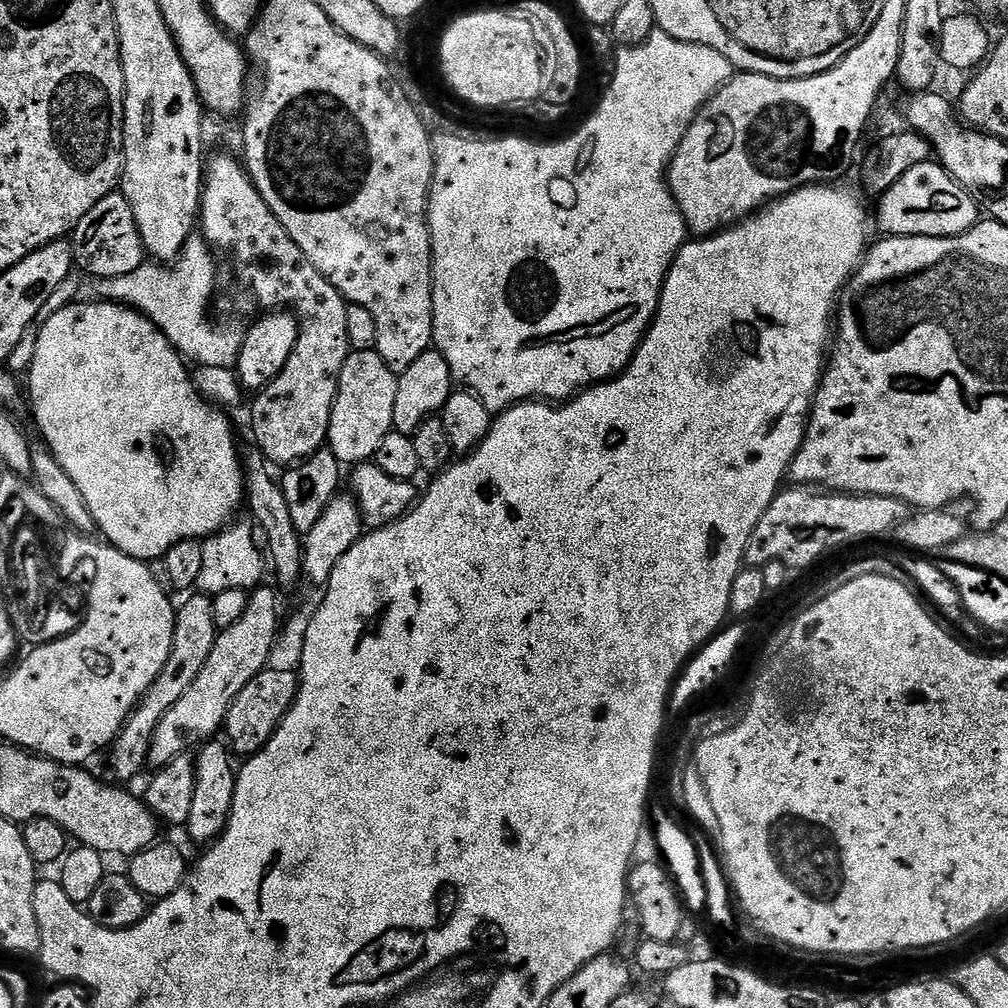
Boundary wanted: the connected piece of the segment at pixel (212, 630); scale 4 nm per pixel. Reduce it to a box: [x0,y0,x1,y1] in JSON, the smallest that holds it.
[111,594,218,782]

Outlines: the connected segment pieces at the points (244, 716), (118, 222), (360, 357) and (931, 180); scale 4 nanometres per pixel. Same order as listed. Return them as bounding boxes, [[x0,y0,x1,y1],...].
[[223,666,299,758],[71,190,146,280],[326,350,398,465],[874,162,982,236]]

